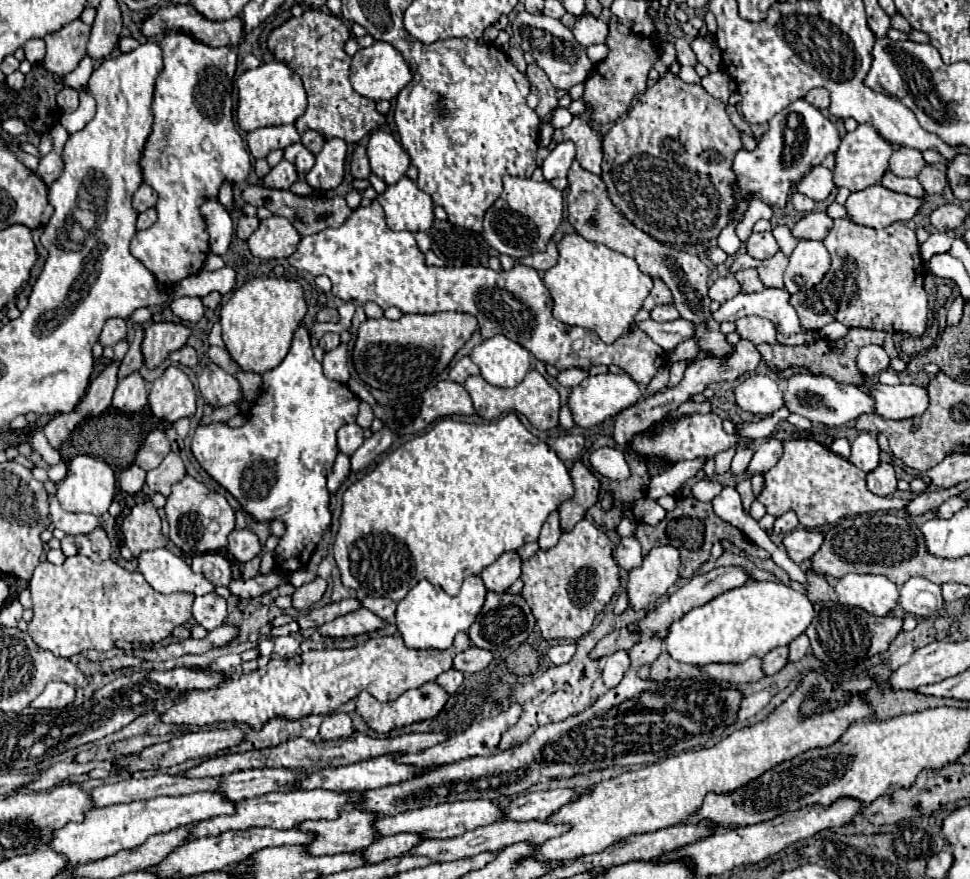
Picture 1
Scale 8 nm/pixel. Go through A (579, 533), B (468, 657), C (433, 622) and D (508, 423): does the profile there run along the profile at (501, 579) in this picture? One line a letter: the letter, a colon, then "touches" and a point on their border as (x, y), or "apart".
A: touches (521, 569)
B: apart
C: touches (483, 582)
D: touches (496, 559)

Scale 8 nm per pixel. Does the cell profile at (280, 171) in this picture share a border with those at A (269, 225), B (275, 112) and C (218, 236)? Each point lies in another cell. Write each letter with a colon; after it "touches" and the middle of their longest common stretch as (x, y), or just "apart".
A: apart
B: apart
C: apart

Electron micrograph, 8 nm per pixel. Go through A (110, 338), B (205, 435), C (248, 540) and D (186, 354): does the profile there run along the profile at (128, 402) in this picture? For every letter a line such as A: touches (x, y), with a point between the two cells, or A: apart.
A: apart
B: apart
C: apart
D: apart

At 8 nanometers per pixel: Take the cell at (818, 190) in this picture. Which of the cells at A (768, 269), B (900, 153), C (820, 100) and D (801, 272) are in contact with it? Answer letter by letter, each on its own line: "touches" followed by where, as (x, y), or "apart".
A: apart
B: apart
C: apart
D: apart

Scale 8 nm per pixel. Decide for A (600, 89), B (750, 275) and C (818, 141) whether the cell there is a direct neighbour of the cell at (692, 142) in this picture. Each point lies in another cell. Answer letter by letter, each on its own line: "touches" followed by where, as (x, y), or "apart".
A: touches (632, 101)
B: apart
C: touches (735, 175)

